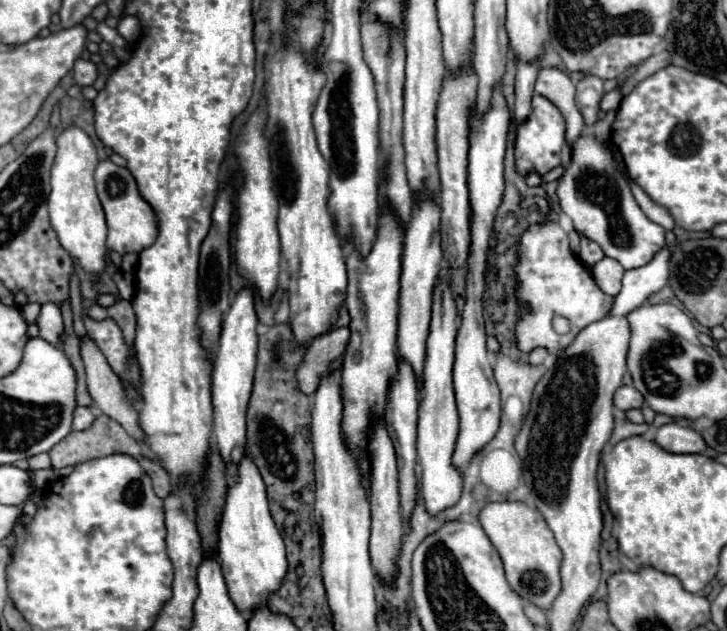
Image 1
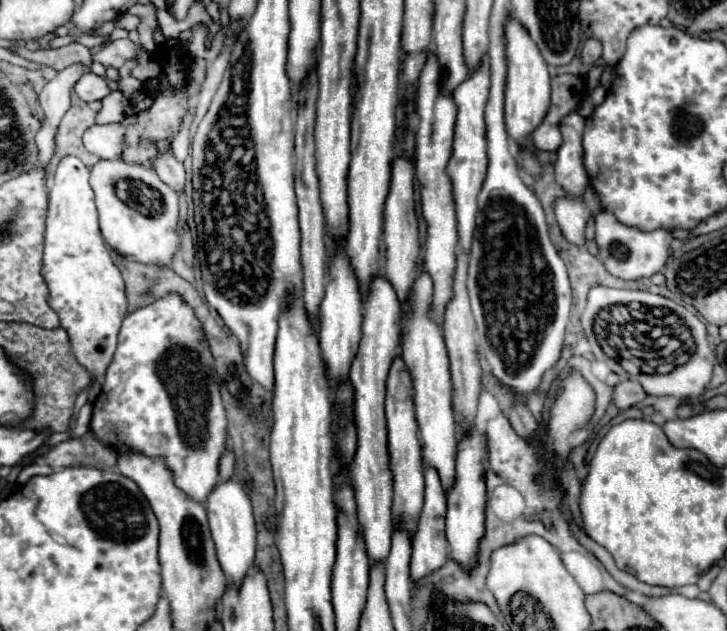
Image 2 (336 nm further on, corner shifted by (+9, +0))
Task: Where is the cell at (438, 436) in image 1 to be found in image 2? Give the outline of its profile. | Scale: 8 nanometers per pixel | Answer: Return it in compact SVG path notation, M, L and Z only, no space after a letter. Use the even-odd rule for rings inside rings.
M424 468L424 478L426 478L426 498L424 498L424 508L420 514L418 530L412 538L412 560L410 560L410 578L412 582L418 582L432 572L440 570L446 560L448 560L448 542L444 534L444 518L446 518L446 492L440 484L438 472L434 468Z

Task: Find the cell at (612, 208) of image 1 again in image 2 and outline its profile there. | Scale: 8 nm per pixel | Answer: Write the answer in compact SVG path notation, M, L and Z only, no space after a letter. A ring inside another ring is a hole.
M602 212L600 214L600 228L596 228L596 242L598 242L598 258L602 260L604 268L622 280L638 280L638 278L650 278L658 272L662 272L668 256L670 256L670 242L674 236L666 230L654 230L654 232L642 232L638 228L630 228L620 224L614 214Z

